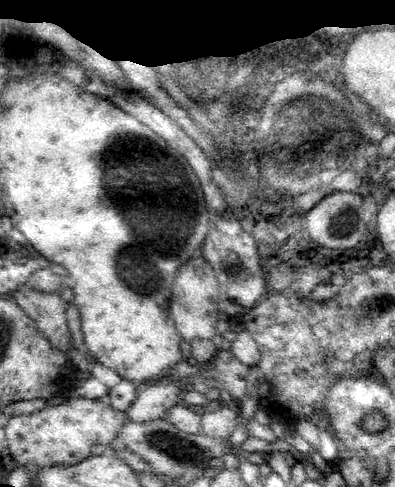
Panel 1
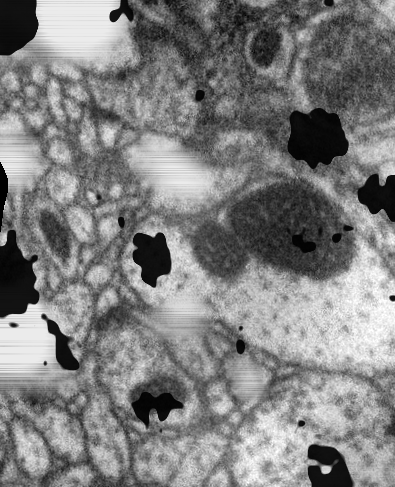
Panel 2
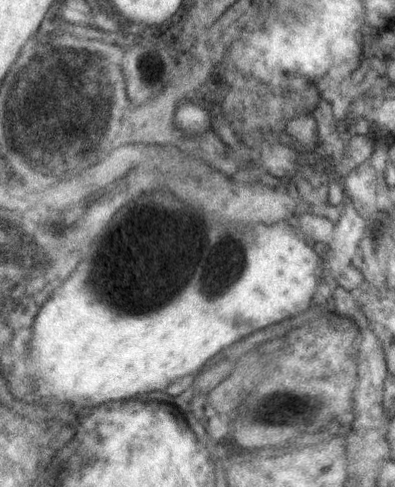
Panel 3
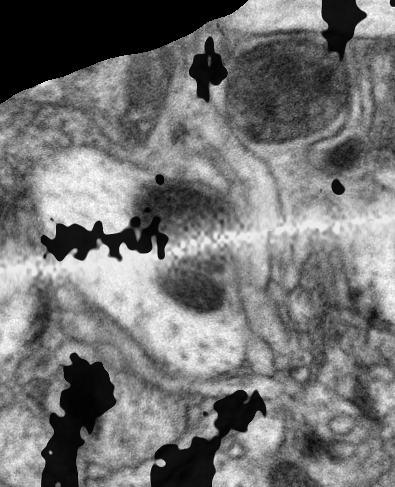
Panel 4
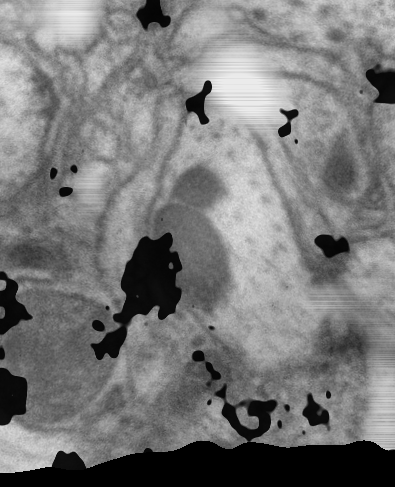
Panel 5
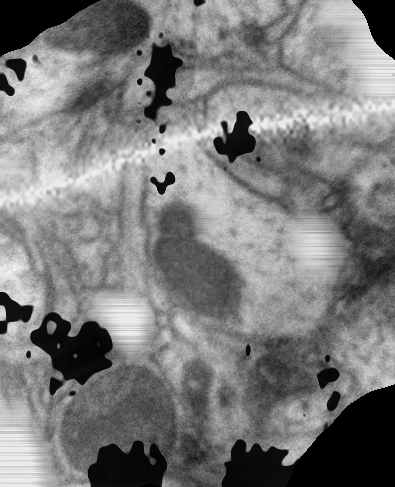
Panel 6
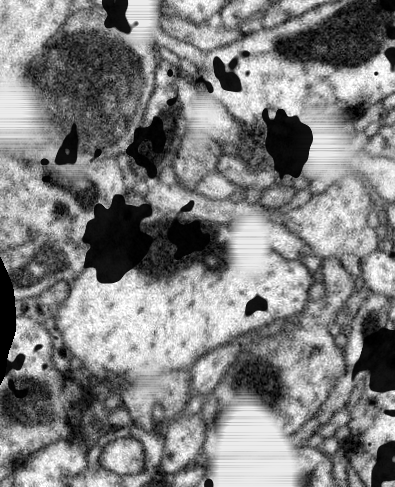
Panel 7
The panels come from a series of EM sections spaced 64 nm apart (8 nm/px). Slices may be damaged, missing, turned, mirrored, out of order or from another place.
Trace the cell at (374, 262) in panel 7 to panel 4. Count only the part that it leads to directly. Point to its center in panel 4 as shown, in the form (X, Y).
(262, 434)

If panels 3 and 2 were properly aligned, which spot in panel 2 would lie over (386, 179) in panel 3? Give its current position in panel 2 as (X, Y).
(36, 185)

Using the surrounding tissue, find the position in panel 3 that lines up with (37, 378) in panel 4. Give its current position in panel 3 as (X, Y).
(217, 441)

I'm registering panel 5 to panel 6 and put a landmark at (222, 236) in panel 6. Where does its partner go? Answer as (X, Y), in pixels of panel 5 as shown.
(225, 214)

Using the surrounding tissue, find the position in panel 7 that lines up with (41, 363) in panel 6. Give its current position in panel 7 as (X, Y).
(191, 69)

